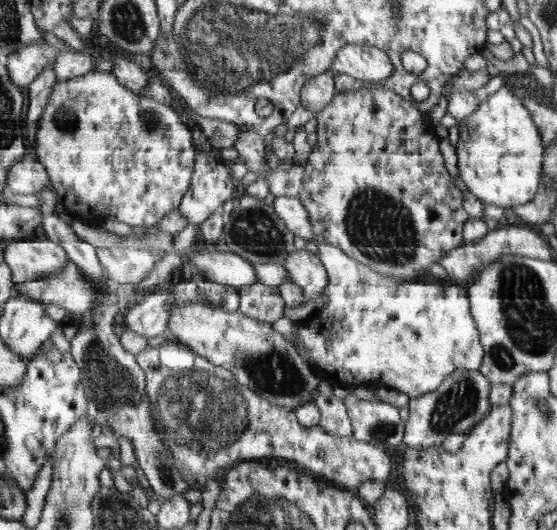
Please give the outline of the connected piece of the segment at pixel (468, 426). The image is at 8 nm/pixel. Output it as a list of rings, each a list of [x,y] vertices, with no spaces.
[[[458,368],[436,392],[409,400],[404,444],[413,448],[433,448],[452,434],[469,434],[492,410],[491,390],[491,381],[480,370]]]

